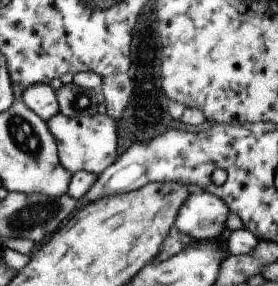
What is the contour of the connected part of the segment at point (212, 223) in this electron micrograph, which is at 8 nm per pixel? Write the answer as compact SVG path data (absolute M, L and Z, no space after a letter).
M203 191L190 193L174 214L173 226L193 241L218 242L229 213L226 204L220 198Z

